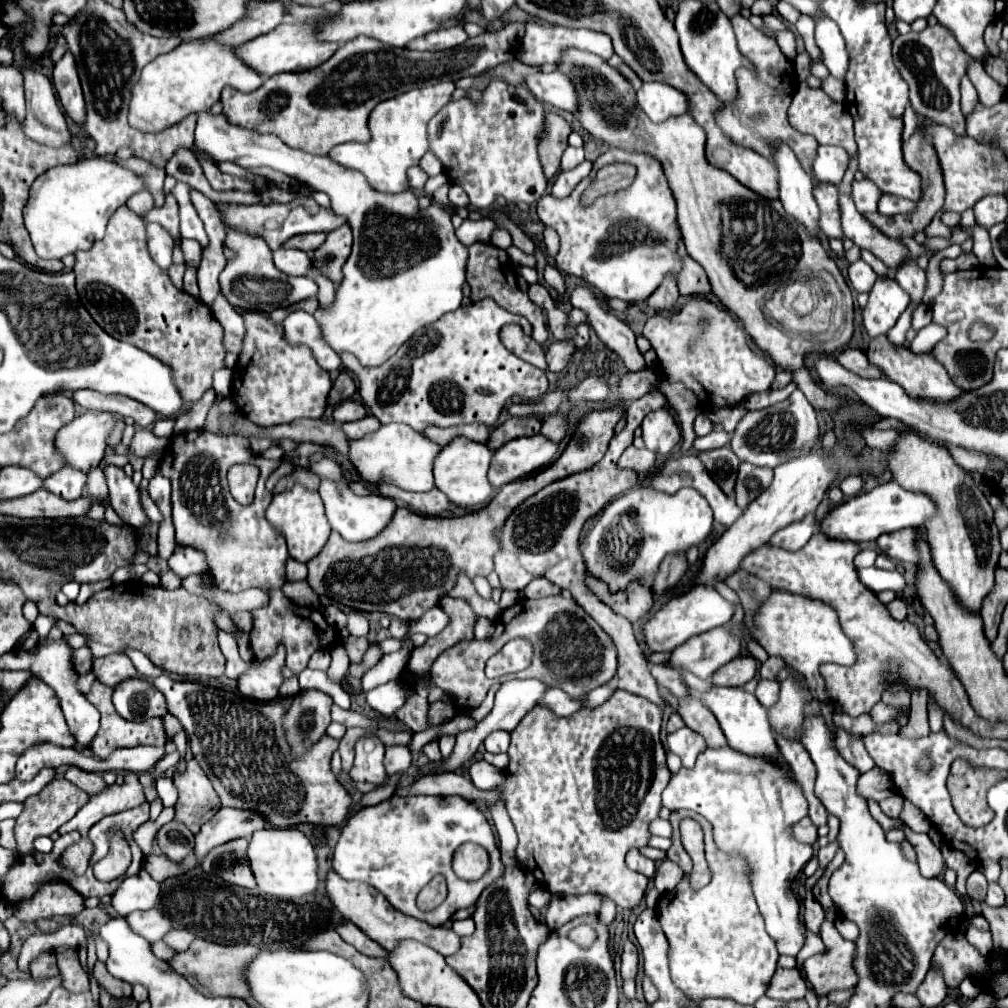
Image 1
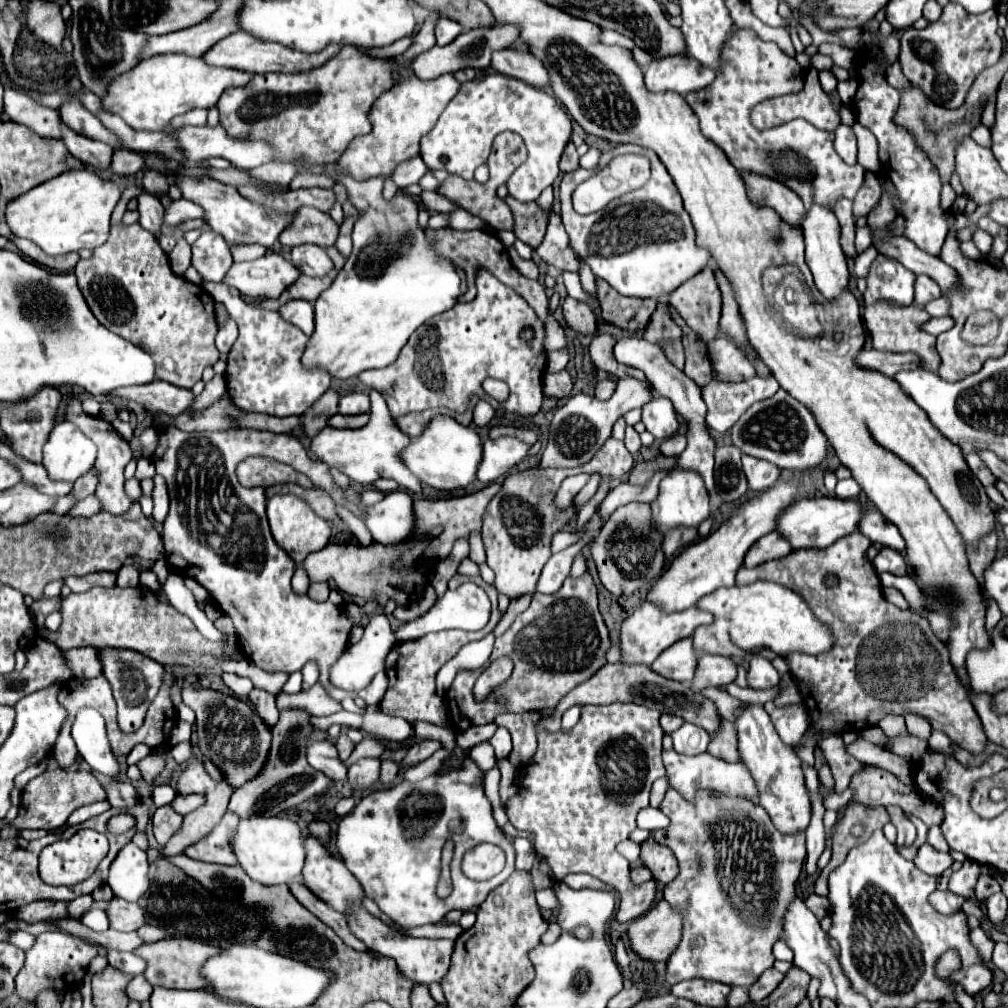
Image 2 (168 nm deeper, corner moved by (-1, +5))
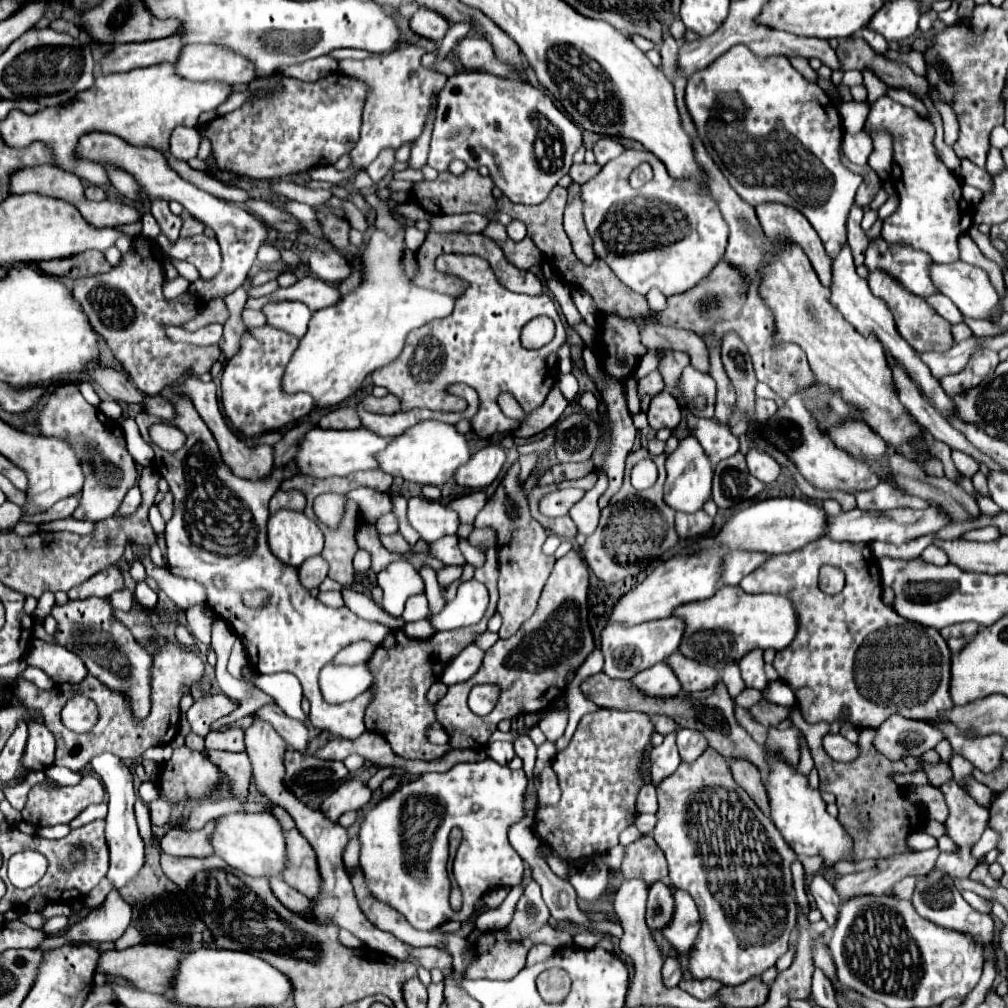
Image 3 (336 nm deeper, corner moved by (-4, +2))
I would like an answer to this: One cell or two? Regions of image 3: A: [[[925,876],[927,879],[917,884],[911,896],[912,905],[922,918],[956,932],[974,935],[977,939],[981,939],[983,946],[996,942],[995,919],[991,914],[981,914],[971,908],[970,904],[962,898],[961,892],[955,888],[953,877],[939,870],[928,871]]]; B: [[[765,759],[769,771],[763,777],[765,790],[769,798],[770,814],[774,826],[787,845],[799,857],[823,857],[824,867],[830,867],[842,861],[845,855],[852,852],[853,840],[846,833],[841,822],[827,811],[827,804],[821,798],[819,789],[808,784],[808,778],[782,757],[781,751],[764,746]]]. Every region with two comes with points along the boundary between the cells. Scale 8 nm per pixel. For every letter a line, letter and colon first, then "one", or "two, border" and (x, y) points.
A: one
B: one

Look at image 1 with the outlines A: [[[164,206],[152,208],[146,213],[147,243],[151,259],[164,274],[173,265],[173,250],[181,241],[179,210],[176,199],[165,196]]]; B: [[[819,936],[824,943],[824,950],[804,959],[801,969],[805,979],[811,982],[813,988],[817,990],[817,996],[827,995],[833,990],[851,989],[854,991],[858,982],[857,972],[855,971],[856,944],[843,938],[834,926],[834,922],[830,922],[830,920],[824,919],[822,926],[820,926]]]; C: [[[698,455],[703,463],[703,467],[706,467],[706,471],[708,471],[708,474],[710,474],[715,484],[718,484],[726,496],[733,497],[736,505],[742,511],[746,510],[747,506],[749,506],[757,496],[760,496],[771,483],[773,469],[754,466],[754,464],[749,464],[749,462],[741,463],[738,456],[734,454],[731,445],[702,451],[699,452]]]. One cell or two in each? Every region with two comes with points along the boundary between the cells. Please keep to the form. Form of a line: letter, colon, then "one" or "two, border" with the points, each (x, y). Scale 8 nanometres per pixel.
A: two, border (146, 222), (159, 223), (176, 243)
B: one
C: two, border (740, 462), (733, 487), (733, 496)

